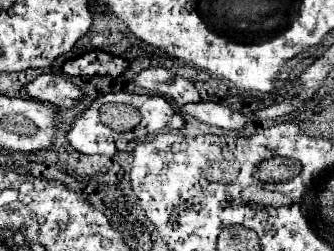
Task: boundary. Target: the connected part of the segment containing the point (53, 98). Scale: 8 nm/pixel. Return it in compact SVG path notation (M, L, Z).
M41 74L35 80L27 82L25 90L33 100L51 102L51 104L65 106L65 108L73 106L83 94L73 82L69 82L57 74Z

